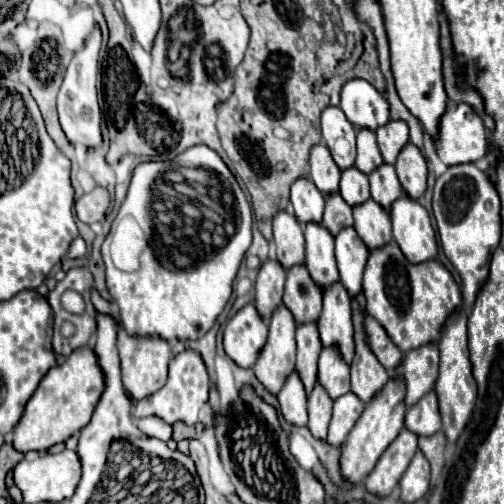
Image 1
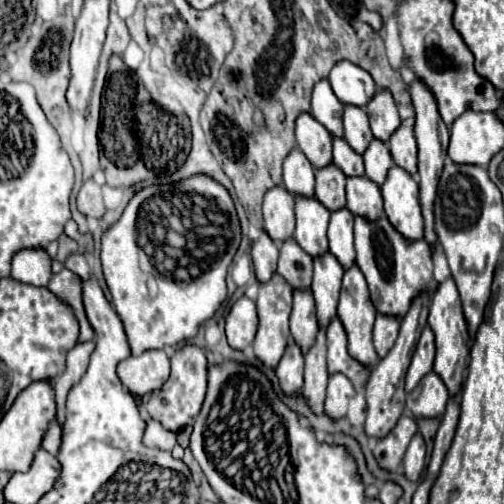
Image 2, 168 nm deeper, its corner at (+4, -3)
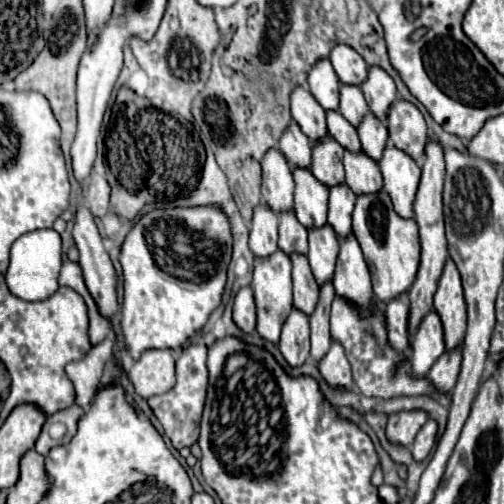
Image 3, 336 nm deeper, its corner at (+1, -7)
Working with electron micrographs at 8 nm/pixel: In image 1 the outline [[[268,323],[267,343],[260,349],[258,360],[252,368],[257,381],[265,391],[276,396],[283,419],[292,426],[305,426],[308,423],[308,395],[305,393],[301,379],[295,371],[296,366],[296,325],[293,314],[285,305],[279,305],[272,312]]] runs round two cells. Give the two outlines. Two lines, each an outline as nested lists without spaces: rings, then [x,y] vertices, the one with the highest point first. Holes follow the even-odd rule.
[[[279,305],[267,323],[267,343],[260,349],[252,372],[266,392],[278,396],[287,377],[295,371],[296,325],[293,314],[285,305]]]
[[[292,372],[280,389],[277,400],[283,419],[292,426],[305,426],[308,423],[308,395],[305,393],[298,373]]]

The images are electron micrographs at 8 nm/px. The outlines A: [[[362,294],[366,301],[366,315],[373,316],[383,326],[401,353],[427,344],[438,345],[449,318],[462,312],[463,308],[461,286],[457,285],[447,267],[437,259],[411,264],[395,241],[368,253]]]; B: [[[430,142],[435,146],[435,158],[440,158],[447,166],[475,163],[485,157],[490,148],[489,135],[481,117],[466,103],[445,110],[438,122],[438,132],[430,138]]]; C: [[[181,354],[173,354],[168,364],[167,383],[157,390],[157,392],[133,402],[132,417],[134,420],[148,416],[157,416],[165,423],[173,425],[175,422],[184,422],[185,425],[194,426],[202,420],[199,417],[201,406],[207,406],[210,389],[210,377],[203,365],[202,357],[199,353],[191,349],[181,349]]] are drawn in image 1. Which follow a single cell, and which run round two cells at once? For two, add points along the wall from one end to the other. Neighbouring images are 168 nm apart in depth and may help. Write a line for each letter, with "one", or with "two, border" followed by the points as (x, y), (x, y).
A: one
B: one
C: one

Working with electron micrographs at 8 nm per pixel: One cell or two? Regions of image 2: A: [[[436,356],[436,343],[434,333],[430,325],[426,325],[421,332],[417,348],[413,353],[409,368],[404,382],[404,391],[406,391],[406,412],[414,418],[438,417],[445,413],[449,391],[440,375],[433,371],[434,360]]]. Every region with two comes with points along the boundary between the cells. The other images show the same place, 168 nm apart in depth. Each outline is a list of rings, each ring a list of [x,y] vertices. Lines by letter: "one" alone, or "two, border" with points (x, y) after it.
A: two, border (432, 370), (418, 382), (407, 395)

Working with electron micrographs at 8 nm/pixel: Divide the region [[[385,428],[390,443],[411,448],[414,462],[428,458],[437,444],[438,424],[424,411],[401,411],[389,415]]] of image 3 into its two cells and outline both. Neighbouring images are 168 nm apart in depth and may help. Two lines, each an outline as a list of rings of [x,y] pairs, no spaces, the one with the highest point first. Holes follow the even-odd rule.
[[[401,411],[389,415],[386,425],[386,438],[390,443],[400,447],[411,448],[413,441],[428,421],[428,415],[424,411]]]
[[[429,418],[426,424],[422,426],[422,429],[418,431],[411,445],[411,455],[414,462],[422,462],[432,454],[432,450],[437,444],[437,432],[438,424]]]

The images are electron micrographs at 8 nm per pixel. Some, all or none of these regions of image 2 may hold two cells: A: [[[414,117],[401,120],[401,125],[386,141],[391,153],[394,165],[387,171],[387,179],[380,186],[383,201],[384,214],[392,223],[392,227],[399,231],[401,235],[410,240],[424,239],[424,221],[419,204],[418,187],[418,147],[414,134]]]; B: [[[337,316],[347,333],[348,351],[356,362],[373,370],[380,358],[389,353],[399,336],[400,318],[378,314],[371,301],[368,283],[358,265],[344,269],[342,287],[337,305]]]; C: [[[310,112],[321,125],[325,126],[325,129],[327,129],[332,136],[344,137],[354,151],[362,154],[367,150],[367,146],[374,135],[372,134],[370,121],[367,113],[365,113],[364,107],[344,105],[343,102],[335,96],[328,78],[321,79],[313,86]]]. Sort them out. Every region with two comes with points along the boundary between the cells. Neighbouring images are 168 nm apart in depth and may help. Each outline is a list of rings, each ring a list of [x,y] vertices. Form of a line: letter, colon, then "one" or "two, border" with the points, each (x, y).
A: two, border (394, 164), (402, 166), (416, 178)
B: two, border (377, 313), (371, 331), (371, 338), (374, 350), (380, 357)
C: two, border (344, 105), (341, 117), (343, 136)

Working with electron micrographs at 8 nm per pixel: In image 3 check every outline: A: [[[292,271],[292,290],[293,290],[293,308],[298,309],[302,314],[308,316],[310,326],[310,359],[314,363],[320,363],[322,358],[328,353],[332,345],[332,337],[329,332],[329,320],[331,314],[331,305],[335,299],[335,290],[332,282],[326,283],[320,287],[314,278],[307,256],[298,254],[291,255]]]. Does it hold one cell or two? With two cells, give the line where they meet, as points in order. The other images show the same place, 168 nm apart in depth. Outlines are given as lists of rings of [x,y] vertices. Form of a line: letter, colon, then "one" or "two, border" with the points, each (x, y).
A: two, border (320, 287), (317, 304), (308, 317)

